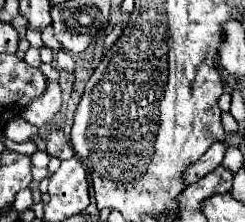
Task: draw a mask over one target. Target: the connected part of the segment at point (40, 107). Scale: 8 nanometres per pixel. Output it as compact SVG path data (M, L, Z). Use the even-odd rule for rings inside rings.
M41 65L43 75L47 77L47 89L41 97L35 97L21 113L31 125L47 125L55 113L61 109L61 89L59 89L59 71L53 65Z

